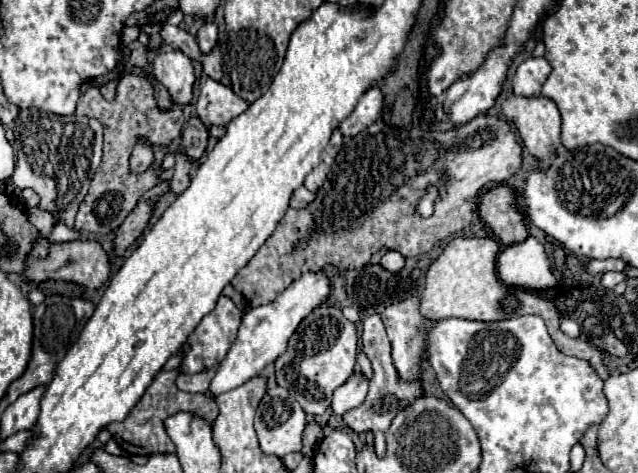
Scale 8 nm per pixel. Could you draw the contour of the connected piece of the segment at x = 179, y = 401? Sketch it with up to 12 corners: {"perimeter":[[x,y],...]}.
{"perimeter":[[159,371],[127,419],[109,423],[129,455],[175,453],[163,421],[177,411],[217,417],[215,401]]}

